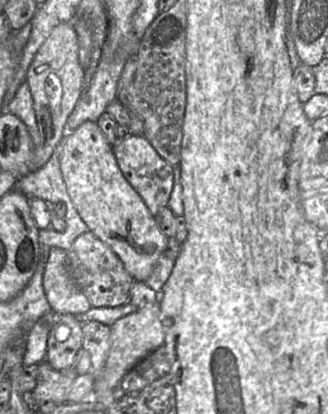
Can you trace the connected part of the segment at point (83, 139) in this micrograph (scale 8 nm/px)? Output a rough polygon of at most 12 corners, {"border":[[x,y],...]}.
{"border":[[97,122],[57,150],[88,231],[134,281],[168,237],[124,178]]}

